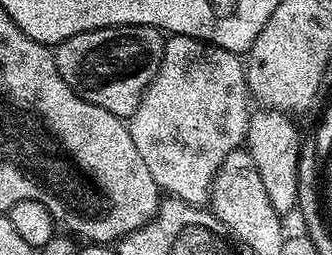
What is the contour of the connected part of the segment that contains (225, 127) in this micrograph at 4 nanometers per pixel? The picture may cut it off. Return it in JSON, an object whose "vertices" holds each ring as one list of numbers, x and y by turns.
{"vertices":[[170,35,166,39,159,70,141,95,139,106,127,120,131,142,135,142,139,155,162,193,188,204,209,204,214,174,227,154,238,151,245,144,251,115,249,104,251,97,249,85,245,82,245,64,238,53,190,36]]}

